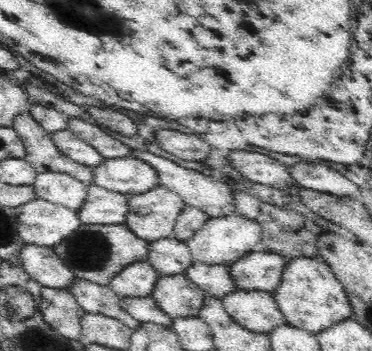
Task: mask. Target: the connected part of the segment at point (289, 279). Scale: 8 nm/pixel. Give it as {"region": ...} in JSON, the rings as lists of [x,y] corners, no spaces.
{"region":[[[321,258],[288,259],[282,280],[272,293],[278,303],[278,309],[286,318],[287,325],[310,333],[326,331],[334,324],[354,317],[343,284],[335,277],[328,263]]]}

